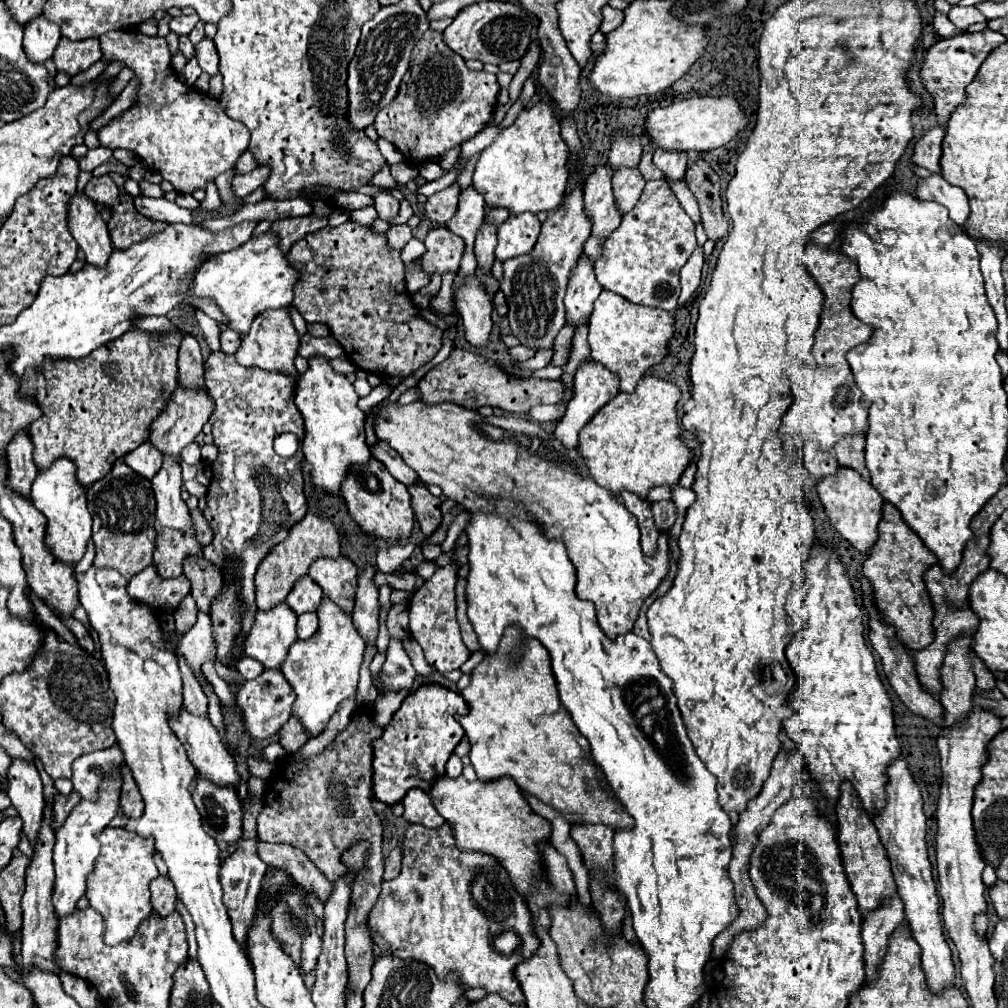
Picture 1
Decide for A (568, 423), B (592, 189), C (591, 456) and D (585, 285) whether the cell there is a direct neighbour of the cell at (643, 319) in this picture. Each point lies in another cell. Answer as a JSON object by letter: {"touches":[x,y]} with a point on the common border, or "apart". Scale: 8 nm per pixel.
{"A":{"touches":[608,369]},"B":"apart","C":{"touches":[635,386]},"D":{"touches":[592,306]}}

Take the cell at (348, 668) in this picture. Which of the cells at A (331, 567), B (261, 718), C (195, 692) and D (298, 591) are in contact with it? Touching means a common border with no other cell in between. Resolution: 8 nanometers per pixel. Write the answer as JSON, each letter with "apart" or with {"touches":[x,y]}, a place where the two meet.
{"A":{"touches":[337,605]},"B":{"touches":[291,689]},"C":"apart","D":{"touches":[319,604]}}

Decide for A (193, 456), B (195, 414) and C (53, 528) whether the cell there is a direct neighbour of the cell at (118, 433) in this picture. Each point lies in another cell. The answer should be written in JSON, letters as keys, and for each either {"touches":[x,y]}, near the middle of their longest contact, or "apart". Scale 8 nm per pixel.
{"A":"apart","B":{"touches":[161,412]},"C":{"touches":[75,469]}}

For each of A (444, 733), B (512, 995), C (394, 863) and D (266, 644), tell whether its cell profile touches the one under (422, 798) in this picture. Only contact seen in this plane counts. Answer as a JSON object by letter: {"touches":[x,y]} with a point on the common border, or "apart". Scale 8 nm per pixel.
{"A":{"touches":[415,787]},"B":{"touches":[428,827]},"C":"apart","D":"apart"}

